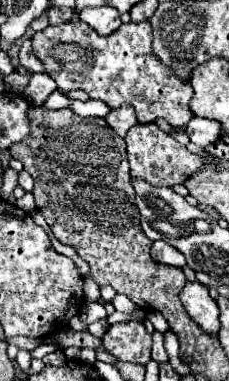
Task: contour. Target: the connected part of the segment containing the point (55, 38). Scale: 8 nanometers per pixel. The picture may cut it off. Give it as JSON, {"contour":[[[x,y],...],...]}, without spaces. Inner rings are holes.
{"contour":[[[68,21],[34,33],[32,51],[62,93],[82,89],[90,99],[100,99],[110,105],[110,109],[118,109],[122,103],[132,105],[138,123],[152,123],[164,117],[172,127],[182,127],[194,115],[190,113],[190,97],[194,97],[192,85],[188,79],[178,79],[174,69],[154,57],[152,39],[148,21],[126,23],[106,37],[82,21]]]}

